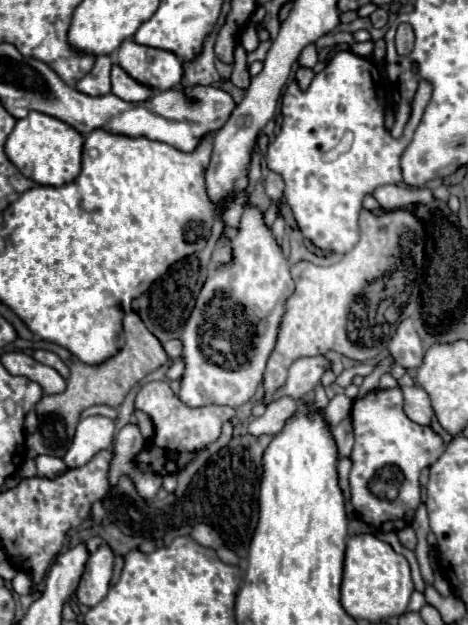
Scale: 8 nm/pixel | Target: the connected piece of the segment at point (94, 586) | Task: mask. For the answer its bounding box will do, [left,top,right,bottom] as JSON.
[76,544,114,606]

